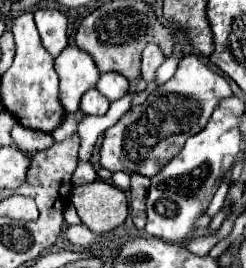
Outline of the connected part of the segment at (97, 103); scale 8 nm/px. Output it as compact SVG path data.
M94 87L90 91L86 91L82 95L82 101L80 101L80 109L86 113L86 115L104 115L110 107L110 101Z

